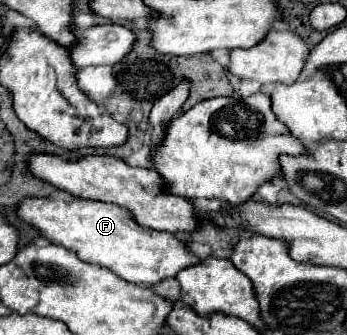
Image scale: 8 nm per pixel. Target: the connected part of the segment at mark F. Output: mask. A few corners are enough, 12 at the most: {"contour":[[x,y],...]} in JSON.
{"contour":[[26,198],[18,216],[84,262],[154,286],[200,260],[128,210]]}

